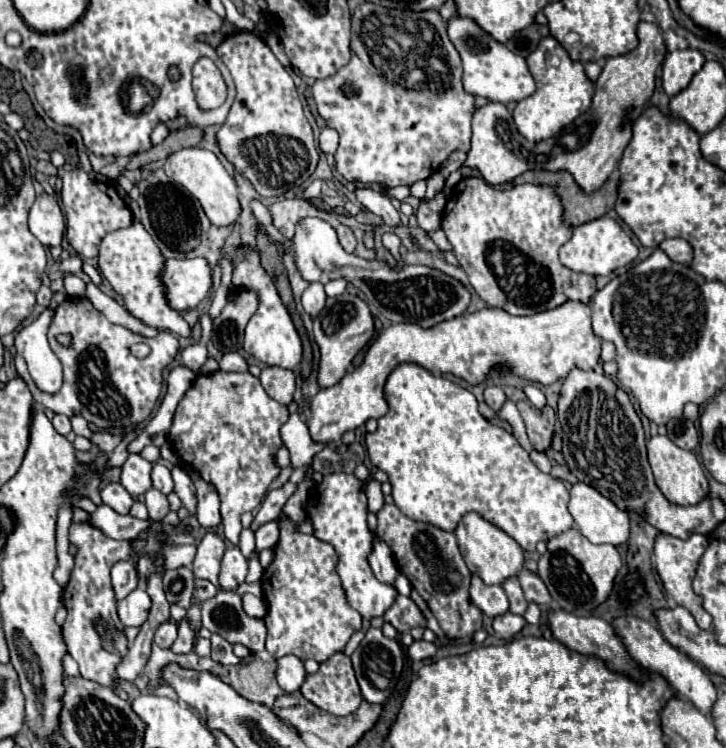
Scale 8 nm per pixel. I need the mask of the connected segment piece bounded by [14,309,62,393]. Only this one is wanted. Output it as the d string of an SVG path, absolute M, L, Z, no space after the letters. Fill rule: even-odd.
M44 309L30 325L16 333L16 351L26 359L28 371L36 385L46 393L56 393L62 387L62 365L52 353L46 333L54 317L52 309Z

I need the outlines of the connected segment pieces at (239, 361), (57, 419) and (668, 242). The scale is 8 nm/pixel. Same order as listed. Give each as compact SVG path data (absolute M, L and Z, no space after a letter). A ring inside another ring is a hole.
M226 353L226 355L220 359L220 371L226 371L226 373L238 371L238 373L242 373L242 371L246 371L246 369L248 369L248 365L246 365L244 357L238 355L238 353Z
M54 415L52 419L52 425L54 429L60 433L60 435L68 435L72 431L72 425L70 425L70 419L66 415Z
M664 239L660 243L660 249L676 263L682 263L682 265L692 263L692 247L686 239Z

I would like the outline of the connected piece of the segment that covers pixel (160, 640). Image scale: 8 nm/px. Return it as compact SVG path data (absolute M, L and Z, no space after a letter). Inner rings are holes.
M168 621L168 623L162 623L156 633L154 633L154 643L162 649L168 649L174 641L176 641L176 621Z

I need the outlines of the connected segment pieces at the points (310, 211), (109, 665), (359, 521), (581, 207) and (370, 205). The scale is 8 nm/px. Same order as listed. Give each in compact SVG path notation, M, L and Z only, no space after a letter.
M300 197L294 199L280 199L276 203L272 203L270 207L270 215L272 215L272 225L288 239L294 233L294 225L304 219L304 217L318 217L322 215L320 209L316 209L310 201L304 201Z
M72 523L70 525L70 535L68 535L70 543L78 549L74 555L74 569L72 569L72 577L68 581L68 585L64 587L64 607L68 609L68 617L62 625L62 635L68 647L68 653L76 659L78 667L80 667L80 675L84 679L96 681L100 685L108 685L112 687L116 677L116 663L122 659L122 655L126 655L128 651L128 641L124 637L124 625L118 619L116 613L116 597L114 597L114 589L110 583L110 569L114 567L114 563L128 559L130 555L130 543L128 541L116 541L110 539L108 535L102 535L102 531L98 531L98 527L94 527L92 523Z
M328 475L312 491L306 505L306 513L312 521L312 535L324 543L330 543L336 549L336 571L342 581L342 589L346 591L350 607L356 609L364 619L372 619L384 615L384 611L394 603L398 591L392 585L380 583L370 569L368 557L372 553L372 531L366 525L366 495L362 491L362 485L364 483L354 475Z
M526 171L514 179L514 185L526 181L556 185L558 195L564 203L564 221L574 227L606 215L614 207L618 195L618 179L608 179L606 185L602 185L594 193L584 193L568 171Z
M356 187L356 189L354 189L354 195L356 195L358 203L360 203L364 209L380 215L386 225L396 227L396 225L400 223L398 211L396 211L394 205L390 203L390 197L384 195L382 191L374 191L374 189L370 189L370 187Z

